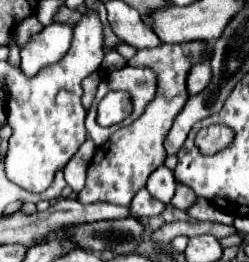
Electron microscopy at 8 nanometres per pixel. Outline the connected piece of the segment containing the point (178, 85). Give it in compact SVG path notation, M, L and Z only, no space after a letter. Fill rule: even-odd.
M194 40L182 44L162 44L156 48L142 48L136 52L134 58L128 60L130 66L150 66L158 74L158 94L154 102L148 104L148 110L130 126L120 128L110 136L108 142L96 148L96 154L88 166L88 180L86 186L76 196L82 204L96 204L108 202L118 206L128 206L136 192L146 186L146 178L164 162L164 138L176 118L176 114L184 108L188 100L186 80L190 68L202 62L210 62L212 58L212 44Z

